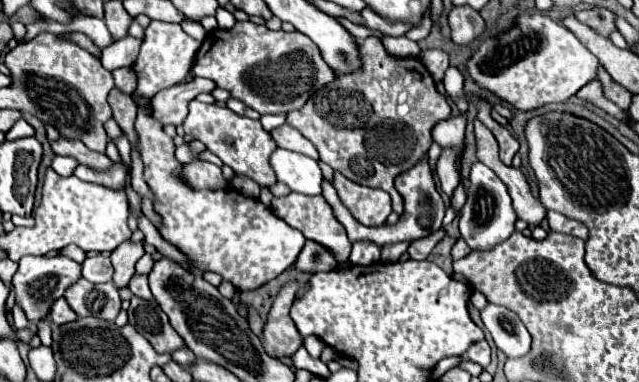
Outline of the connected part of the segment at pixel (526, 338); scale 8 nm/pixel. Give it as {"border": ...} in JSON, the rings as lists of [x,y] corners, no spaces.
{"border":[[[488,305],[486,309],[482,309],[480,315],[486,329],[494,337],[496,347],[506,357],[516,359],[516,357],[524,357],[530,351],[532,337],[516,313],[500,305]]]}

